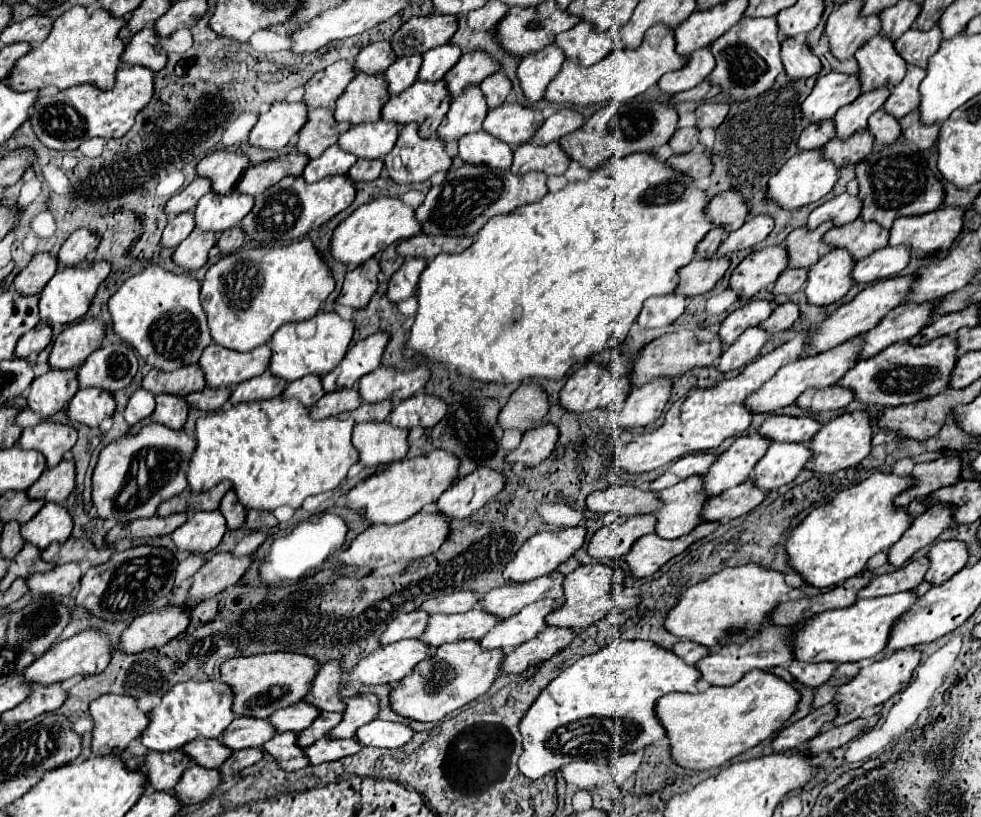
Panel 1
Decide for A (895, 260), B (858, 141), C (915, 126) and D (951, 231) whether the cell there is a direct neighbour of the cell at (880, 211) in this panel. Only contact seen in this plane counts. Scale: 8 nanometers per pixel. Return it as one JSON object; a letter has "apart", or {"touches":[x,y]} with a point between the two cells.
{"A":"apart","B":{"touches":[865,157]},"C":{"touches":[913,145]},"D":{"touches":[914,215]}}

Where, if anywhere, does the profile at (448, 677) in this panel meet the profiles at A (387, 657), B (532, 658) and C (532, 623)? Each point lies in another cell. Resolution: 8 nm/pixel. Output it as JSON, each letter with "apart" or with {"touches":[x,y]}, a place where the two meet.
{"A":{"touches":[415,665]},"B":{"touches":[502,662]},"C":{"touches":[491,648]}}

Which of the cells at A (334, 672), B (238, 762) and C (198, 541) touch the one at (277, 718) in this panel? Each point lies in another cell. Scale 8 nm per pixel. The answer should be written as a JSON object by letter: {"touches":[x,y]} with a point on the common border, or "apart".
{"A":{"touches":[313,704]},"B":"apart","C":"apart"}

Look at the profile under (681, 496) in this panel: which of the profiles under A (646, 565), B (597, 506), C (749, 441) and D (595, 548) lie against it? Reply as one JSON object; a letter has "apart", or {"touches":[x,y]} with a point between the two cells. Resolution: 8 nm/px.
{"A":{"touches":[678,536]},"B":{"touches":[659,502]},"C":{"touches":[702,488]},"D":{"touches":[655,522]}}

